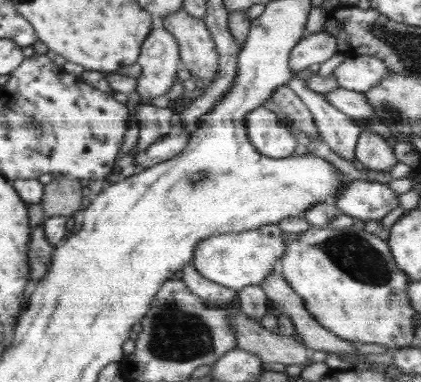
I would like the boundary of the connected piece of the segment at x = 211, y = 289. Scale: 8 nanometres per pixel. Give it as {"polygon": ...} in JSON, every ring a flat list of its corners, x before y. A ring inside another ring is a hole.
{"polygon":[[192,263,185,266,185,269,180,272,179,278,187,286,187,289,191,290,196,296,199,296,208,307,228,307,236,297,236,292,232,289,201,277]]}

